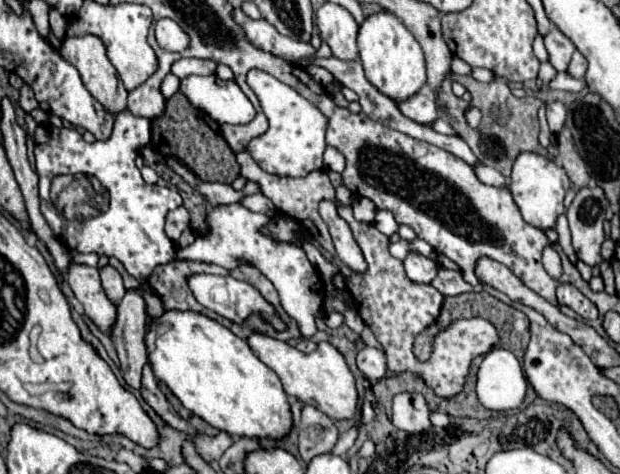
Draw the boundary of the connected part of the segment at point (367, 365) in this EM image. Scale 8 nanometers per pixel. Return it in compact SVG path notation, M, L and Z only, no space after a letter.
M363 347L357 353L357 367L371 383L375 383L385 377L385 371L387 371L385 353L379 349L373 349L373 347Z

